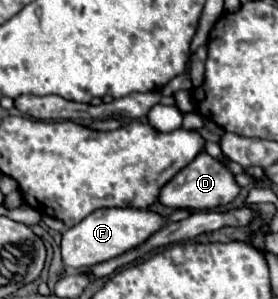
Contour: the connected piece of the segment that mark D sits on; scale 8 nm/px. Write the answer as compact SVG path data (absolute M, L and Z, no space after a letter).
M202 151L190 165L186 165L170 183L164 185L160 193L160 203L172 209L192 209L192 211L212 211L216 207L228 205L240 193L240 185L236 183L236 175L230 171L228 163L210 157Z

